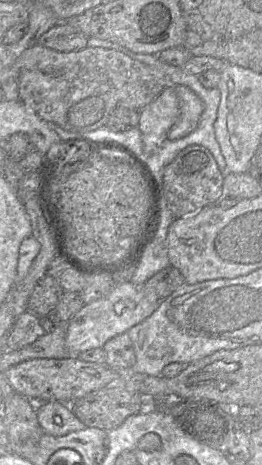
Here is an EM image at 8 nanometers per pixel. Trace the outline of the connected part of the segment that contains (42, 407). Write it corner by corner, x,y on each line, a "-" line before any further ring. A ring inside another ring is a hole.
60,402
37,403
37,419
40,427
54,437
84,430
86,426
75,416
69,404

